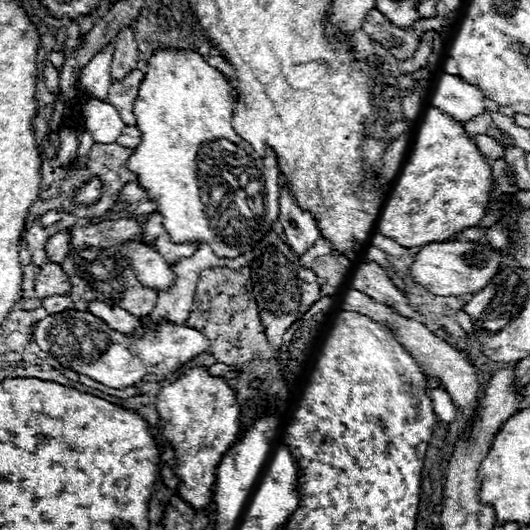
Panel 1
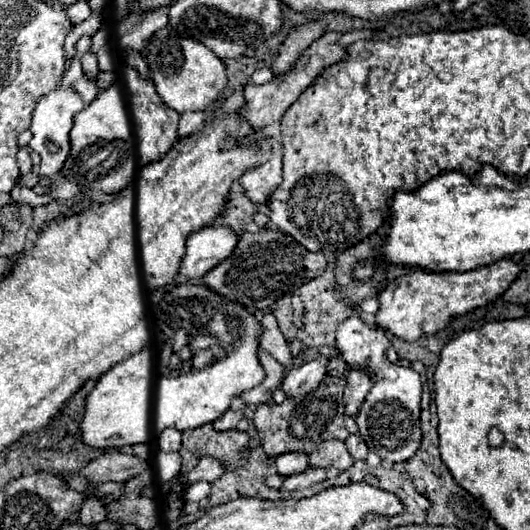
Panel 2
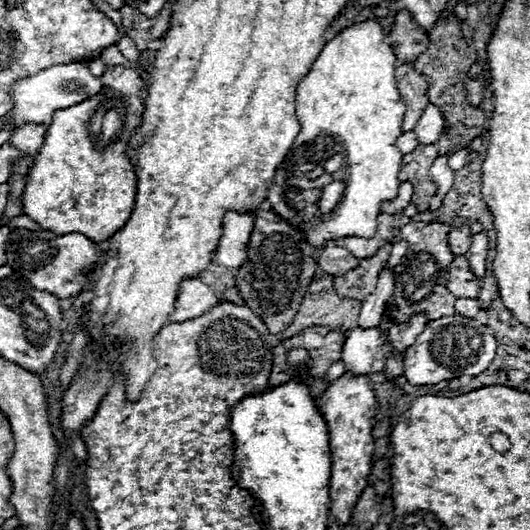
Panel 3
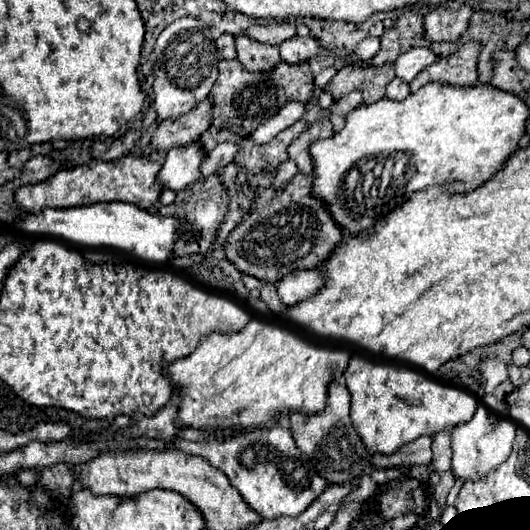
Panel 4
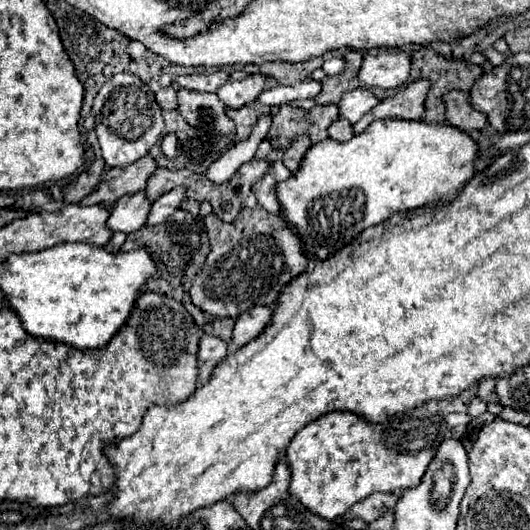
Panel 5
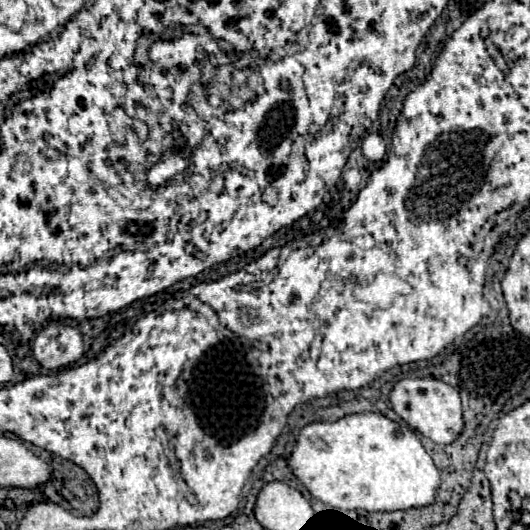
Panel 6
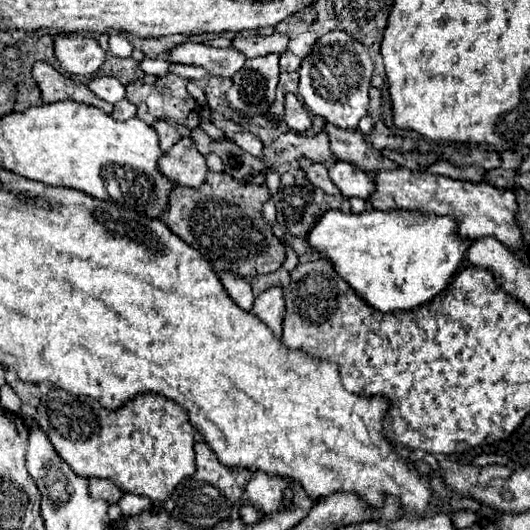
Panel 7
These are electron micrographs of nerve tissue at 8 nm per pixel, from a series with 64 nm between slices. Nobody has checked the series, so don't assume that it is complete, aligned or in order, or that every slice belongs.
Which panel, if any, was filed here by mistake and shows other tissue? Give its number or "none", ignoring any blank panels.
6

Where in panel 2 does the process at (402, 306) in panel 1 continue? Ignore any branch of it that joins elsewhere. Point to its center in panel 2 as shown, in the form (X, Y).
(266, 103)

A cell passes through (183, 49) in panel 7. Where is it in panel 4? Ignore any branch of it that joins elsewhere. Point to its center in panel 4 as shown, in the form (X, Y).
(296, 50)

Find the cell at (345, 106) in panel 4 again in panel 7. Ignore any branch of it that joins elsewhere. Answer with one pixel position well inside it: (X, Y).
(166, 135)

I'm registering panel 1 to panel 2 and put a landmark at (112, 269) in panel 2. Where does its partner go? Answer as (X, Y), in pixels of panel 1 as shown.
(312, 106)

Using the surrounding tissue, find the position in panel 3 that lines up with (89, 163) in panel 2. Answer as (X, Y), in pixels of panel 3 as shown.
(113, 117)

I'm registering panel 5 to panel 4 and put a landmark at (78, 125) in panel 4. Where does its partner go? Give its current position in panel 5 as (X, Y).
(26, 175)

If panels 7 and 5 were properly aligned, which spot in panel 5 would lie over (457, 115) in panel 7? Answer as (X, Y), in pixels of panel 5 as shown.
(10, 164)

